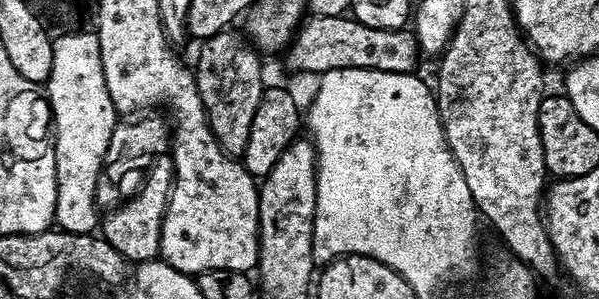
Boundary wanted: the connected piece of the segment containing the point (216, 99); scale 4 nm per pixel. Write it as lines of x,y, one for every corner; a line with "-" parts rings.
233,29
220,31
215,37
204,40
200,47
195,66
197,92
203,101
211,133
227,154
244,156
247,137
251,137
251,121
255,121
255,109
259,109
263,90
262,56
250,46
244,34
236,35

